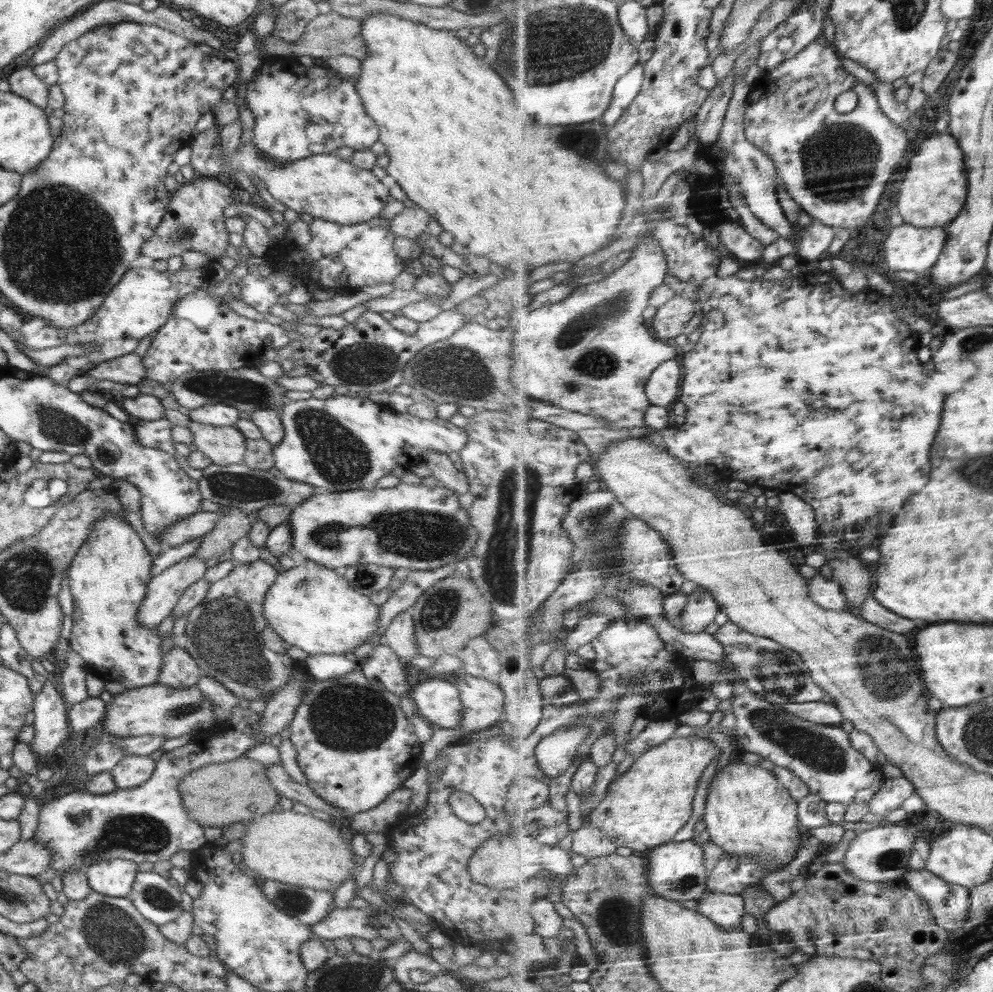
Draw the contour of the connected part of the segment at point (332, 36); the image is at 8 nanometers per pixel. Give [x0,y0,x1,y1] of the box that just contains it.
[233,11,368,62]

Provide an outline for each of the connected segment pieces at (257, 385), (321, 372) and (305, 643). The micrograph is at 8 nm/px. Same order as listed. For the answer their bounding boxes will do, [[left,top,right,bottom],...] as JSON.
[[168,366,290,414],[300,309,468,395],[263,559,379,655]]

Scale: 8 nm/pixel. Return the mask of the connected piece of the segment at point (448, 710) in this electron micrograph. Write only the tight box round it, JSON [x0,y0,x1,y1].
[409,680,462,728]

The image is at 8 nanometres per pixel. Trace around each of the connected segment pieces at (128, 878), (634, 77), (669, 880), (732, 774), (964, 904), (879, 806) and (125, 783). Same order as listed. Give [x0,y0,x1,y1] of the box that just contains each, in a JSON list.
[[83,858,138,897],[600,64,645,128],[649,839,709,904],[705,761,803,867],[902,869,972,934],[870,775,917,816],[112,755,156,789]]

